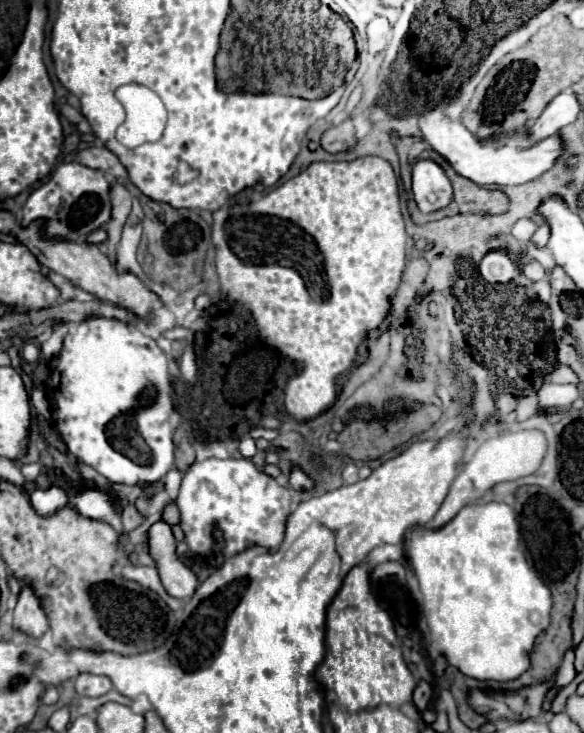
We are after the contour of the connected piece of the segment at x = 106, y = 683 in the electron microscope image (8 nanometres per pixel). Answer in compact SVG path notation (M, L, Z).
M80 673L74 683L78 695L88 697L100 697L106 695L112 689L112 681L106 675L92 675L92 673Z

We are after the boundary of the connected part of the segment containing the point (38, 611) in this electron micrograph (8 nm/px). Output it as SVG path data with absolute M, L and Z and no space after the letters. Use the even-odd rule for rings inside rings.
M24 585L18 597L18 605L14 609L14 627L30 639L40 639L48 631L48 619L30 585Z

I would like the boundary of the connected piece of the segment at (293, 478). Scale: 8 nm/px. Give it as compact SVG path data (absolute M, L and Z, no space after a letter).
M294 469L292 475L290 475L290 485L296 489L296 491L308 491L314 487L312 479L302 471L302 469Z

